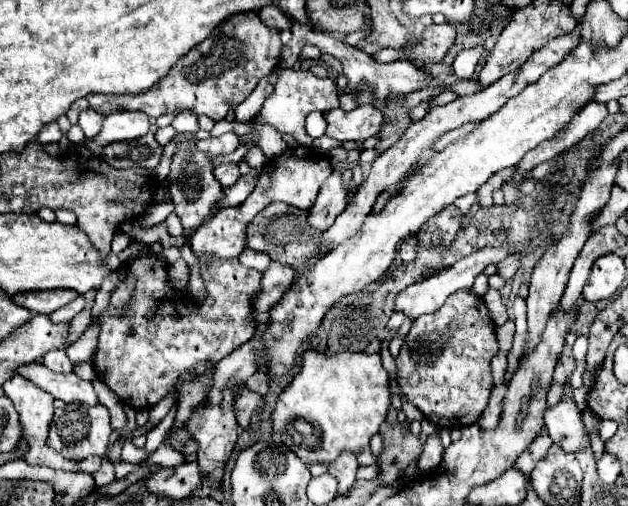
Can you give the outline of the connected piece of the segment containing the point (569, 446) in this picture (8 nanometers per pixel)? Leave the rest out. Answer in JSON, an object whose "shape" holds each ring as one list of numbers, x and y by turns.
{"shape":[[566,392,562,394,556,406,550,406,544,412,544,424,546,424,548,436,556,444,560,444,566,452,580,452,586,446,590,446,586,428,580,420,580,412,572,402,572,396,568,396]]}

